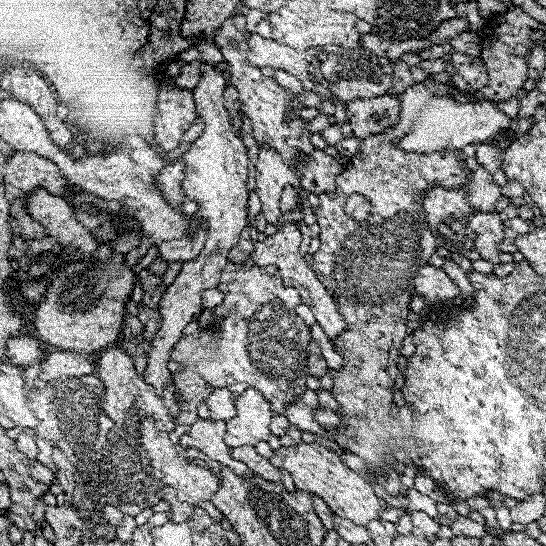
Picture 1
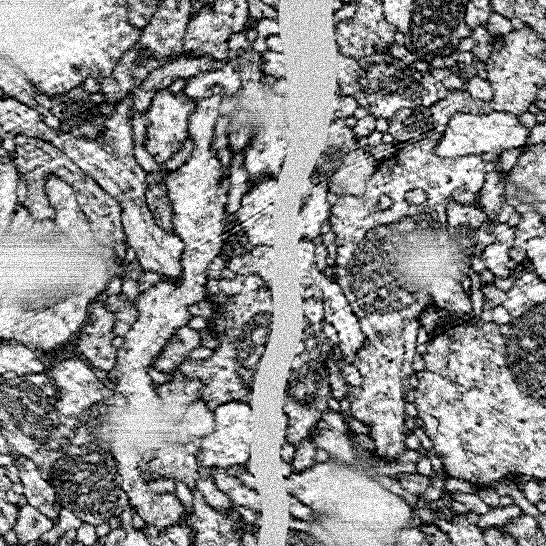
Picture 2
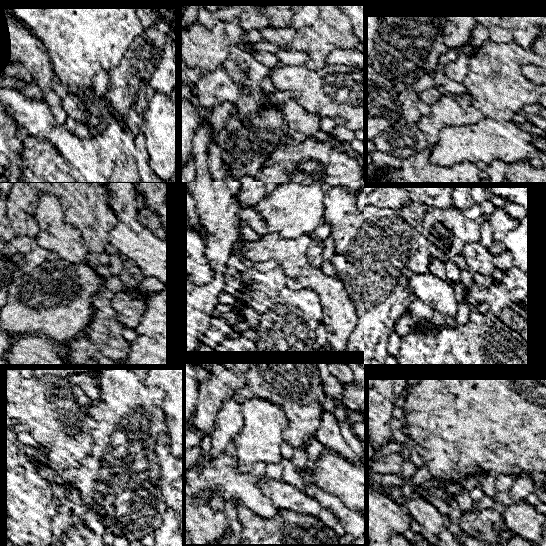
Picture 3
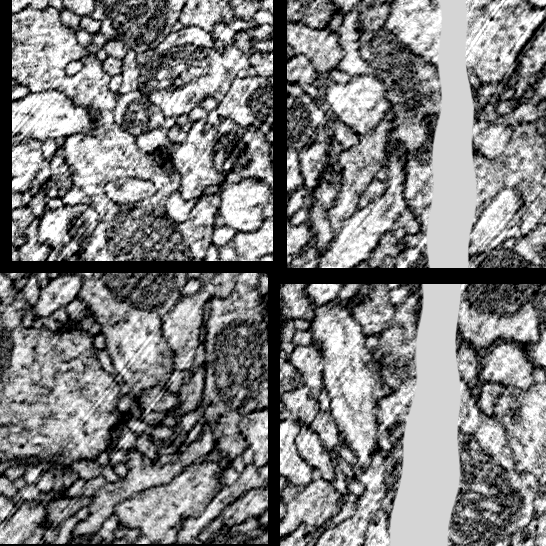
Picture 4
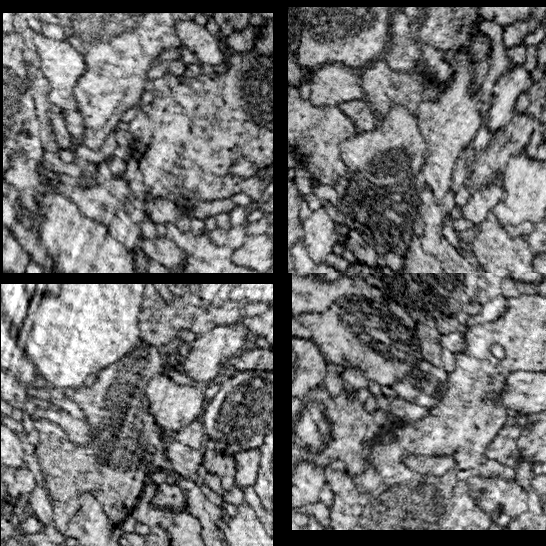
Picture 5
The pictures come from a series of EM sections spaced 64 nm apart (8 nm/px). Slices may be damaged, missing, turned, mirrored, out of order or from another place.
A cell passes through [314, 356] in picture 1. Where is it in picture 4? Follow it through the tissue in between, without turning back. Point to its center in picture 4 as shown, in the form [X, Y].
[188, 398]

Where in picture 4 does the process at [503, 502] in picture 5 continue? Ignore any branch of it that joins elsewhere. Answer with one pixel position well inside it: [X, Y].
[67, 230]

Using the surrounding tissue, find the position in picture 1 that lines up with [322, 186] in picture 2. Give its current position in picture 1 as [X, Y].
[299, 180]

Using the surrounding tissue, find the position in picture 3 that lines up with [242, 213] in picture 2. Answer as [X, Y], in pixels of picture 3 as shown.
[260, 207]

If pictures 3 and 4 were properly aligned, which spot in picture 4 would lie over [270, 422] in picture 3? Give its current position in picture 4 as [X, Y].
[259, 426]

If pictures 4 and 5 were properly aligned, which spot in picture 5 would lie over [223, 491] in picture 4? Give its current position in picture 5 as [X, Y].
[25, 222]

